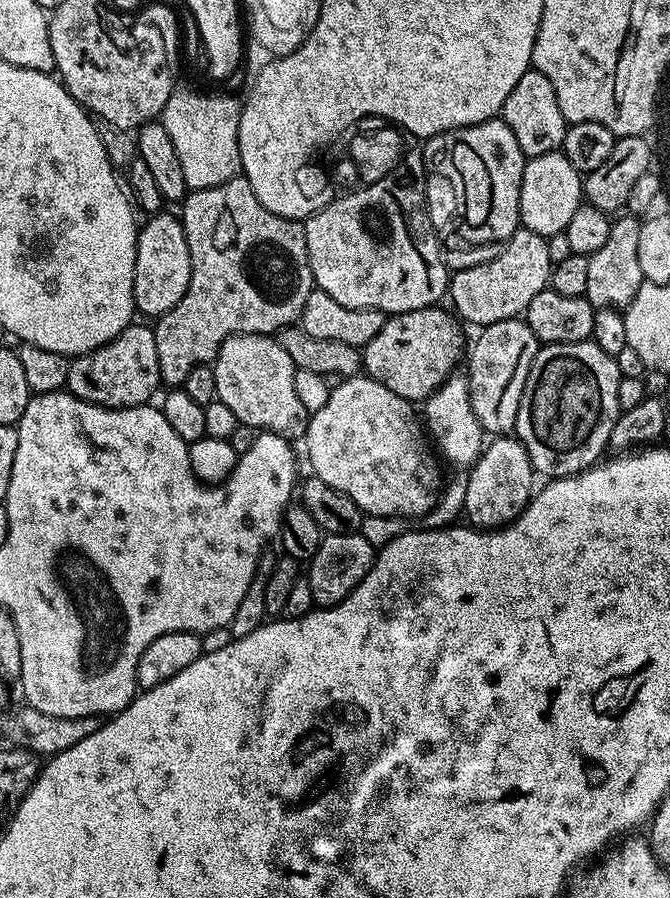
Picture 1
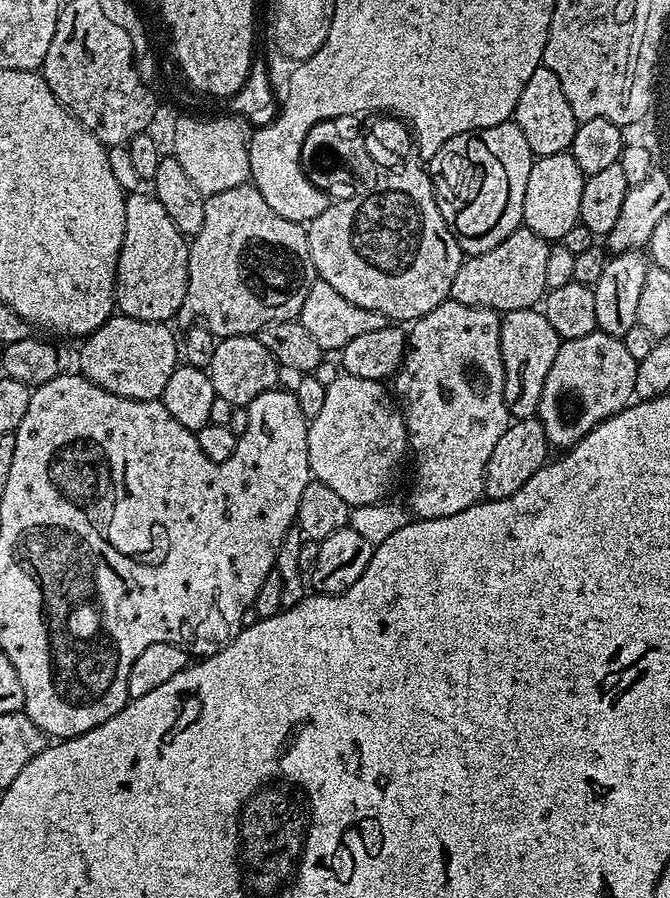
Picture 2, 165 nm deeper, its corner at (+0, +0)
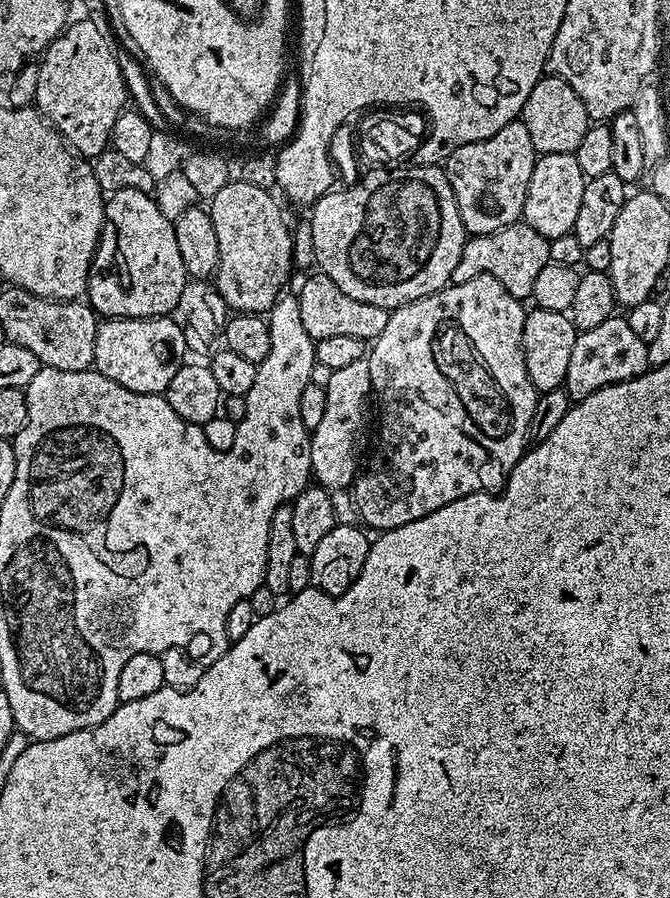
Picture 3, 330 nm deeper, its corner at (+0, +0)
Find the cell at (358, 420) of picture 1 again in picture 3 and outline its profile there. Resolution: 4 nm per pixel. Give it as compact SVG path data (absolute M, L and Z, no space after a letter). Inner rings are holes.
M367 359L358 362L350 362L350 366L342 366L342 370L328 372L324 393L326 394L326 410L322 413L322 422L318 422L316 428L311 429L310 435L310 462L315 483L319 487L347 488L351 489L361 467L360 456L356 453L356 447L360 444L360 431L364 428L364 407L370 404L372 396L372 383L370 382L370 366Z

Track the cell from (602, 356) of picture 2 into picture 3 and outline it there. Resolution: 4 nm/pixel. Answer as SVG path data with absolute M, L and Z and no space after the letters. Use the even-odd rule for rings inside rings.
M614 314L606 318L606 322L594 326L594 330L586 330L577 335L563 390L573 401L579 402L604 388L613 387L618 382L637 379L649 367L648 345L642 342L642 338L635 336L623 315Z

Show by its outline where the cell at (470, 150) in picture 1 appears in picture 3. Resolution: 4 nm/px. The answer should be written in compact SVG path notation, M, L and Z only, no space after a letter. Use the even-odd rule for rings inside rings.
M518 118L502 126L498 134L485 140L463 144L447 156L448 181L454 190L458 214L468 236L490 234L521 219L530 174L534 174L537 159L534 142L530 142L530 134Z

